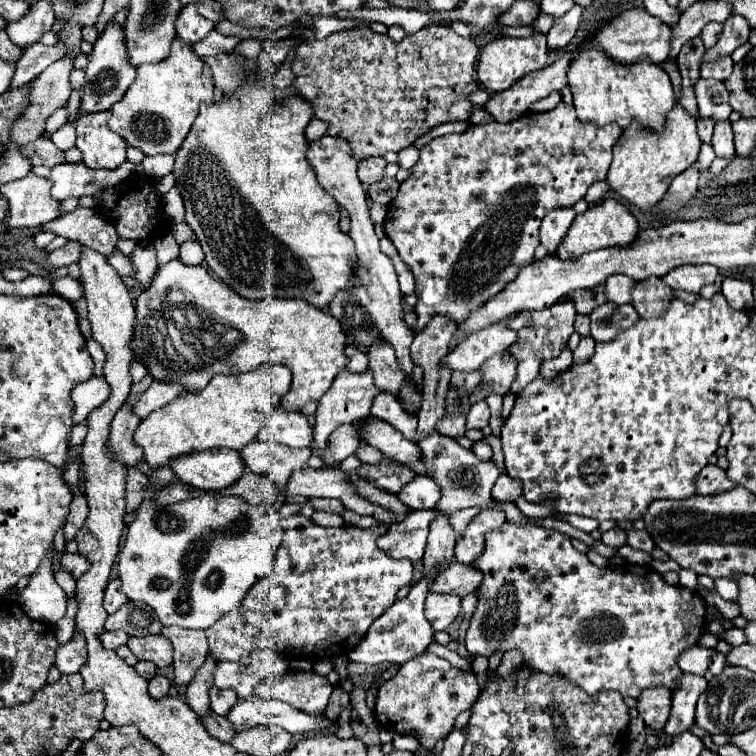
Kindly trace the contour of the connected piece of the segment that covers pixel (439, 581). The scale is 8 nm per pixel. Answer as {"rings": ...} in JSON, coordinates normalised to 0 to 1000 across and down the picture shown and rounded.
{"rings":[[[597,745],[586,758],[578,761],[578,766],[570,771],[567,782],[615,790],[615,787],[626,784],[636,769],[639,769],[639,758],[631,755],[628,750],[612,747],[612,745]]]}

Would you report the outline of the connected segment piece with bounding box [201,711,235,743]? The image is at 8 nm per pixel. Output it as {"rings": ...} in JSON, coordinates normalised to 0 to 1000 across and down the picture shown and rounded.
{"rings":[[[279,940],[279,946],[271,946],[271,948],[266,948],[266,954],[269,954],[269,959],[274,962],[274,967],[282,972],[282,975],[290,975],[295,983],[300,980],[306,980],[308,978],[308,964],[306,964],[306,959],[303,959],[303,954],[298,951],[298,948],[292,948],[292,946],[287,946],[287,943],[282,943]]]}

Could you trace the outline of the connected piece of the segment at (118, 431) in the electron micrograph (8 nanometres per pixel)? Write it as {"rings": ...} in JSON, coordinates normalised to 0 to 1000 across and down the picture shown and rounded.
{"rings":[[[163,533],[163,538],[152,546],[152,554],[147,557],[144,591],[152,602],[152,607],[163,610],[168,618],[176,618],[189,607],[187,591],[176,583],[176,573],[181,567],[184,557],[187,554],[176,546],[173,533]]]}

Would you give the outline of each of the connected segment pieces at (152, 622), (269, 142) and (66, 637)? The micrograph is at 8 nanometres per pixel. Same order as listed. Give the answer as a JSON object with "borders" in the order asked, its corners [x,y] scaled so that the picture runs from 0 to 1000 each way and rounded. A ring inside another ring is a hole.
{"borders":[[[[168,795],[157,808],[139,819],[139,832],[163,832],[168,840],[208,840],[216,827],[197,800]]],[[[380,78],[369,89],[364,102],[345,104],[345,107],[337,107],[337,110],[324,107],[324,110],[319,110],[319,115],[313,115],[308,123],[295,126],[290,134],[284,134],[279,139],[266,136],[266,147],[263,147],[250,179],[239,189],[237,200],[231,202],[229,231],[231,231],[231,247],[239,253],[239,261],[242,261],[242,269],[245,269],[245,279],[247,279],[245,282],[245,295],[255,303],[261,319],[266,321],[274,353],[295,374],[300,374],[311,388],[316,388],[319,393],[327,393],[327,396],[351,396],[351,393],[401,396],[401,398],[427,409],[430,403],[435,403],[435,398],[440,396],[440,390],[446,385],[456,382],[459,374],[467,374],[467,319],[464,319],[464,313],[459,313],[459,308],[454,308],[448,303],[448,271],[443,269],[440,258],[430,255],[430,250],[422,245],[419,231],[417,231],[411,216],[406,213],[409,187],[403,184],[403,168],[417,149],[414,149],[414,142],[398,126],[393,126],[388,120],[377,120],[377,118],[385,115],[388,107],[390,107],[390,97],[385,94],[385,78]],[[290,229],[298,234],[300,247],[306,247],[306,250],[290,250]]],[[[91,790],[91,800],[89,800],[86,815],[73,825],[73,841],[78,853],[89,851],[97,841],[101,810],[102,792]]]]}

